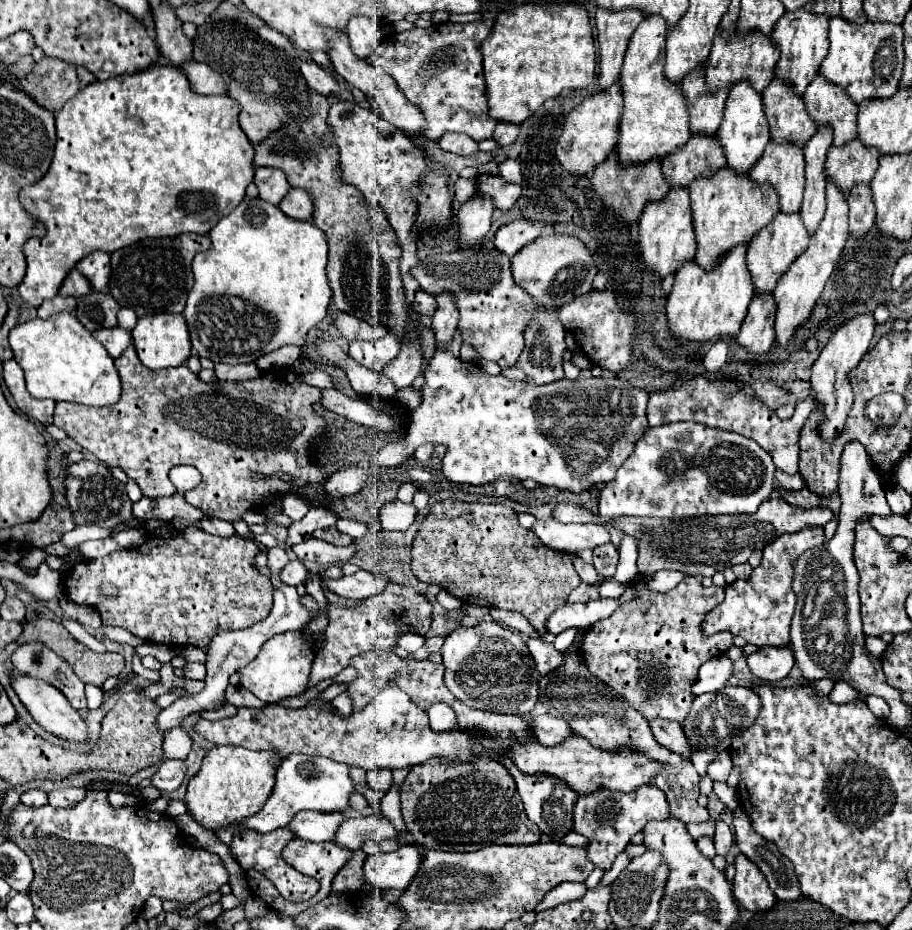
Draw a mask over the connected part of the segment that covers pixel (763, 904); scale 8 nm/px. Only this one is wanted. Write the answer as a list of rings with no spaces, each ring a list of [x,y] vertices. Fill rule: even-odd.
[[[737,855],[735,857],[735,869],[737,869],[735,879],[733,879],[733,895],[735,895],[735,899],[745,909],[749,909],[749,911],[765,911],[765,909],[771,909],[773,903],[775,903],[775,895],[769,889],[765,875],[755,867],[755,863],[751,863],[745,855]]]

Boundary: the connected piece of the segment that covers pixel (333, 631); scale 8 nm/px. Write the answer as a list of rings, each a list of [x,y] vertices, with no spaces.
[[[389,583],[389,587],[381,591],[381,595],[373,595],[365,599],[355,609],[327,605],[327,615],[329,615],[329,625],[325,629],[325,643],[323,643],[323,649],[315,655],[307,689],[313,689],[317,683],[335,677],[339,671],[343,671],[349,665],[349,659],[357,653],[375,651],[375,649],[393,649],[397,645],[397,635],[401,631],[409,629],[419,635],[425,635],[433,619],[433,607],[427,601],[427,597],[417,593],[415,589]]]

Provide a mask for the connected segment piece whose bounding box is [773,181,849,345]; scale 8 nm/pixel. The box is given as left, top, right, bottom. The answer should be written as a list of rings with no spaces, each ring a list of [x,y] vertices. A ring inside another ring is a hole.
[[[827,183],[827,211],[825,217],[821,219],[819,227],[815,229],[809,247],[789,265],[789,269],[781,275],[773,297],[777,301],[777,315],[775,315],[775,335],[777,335],[777,343],[787,345],[789,339],[793,337],[795,329],[807,321],[811,317],[811,311],[815,307],[815,301],[819,299],[829,275],[833,273],[839,255],[843,251],[845,239],[849,235],[849,225],[847,225],[847,199],[845,193],[835,185],[835,183]]]

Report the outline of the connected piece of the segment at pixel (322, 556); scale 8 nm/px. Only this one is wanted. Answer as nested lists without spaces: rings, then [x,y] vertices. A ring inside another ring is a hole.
[[[307,539],[307,541],[299,543],[299,545],[293,545],[293,551],[303,561],[315,561],[315,563],[327,563],[327,565],[341,565],[349,557],[355,555],[353,545],[335,547],[331,543],[317,541],[317,539]]]

